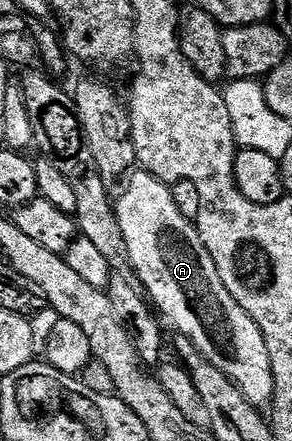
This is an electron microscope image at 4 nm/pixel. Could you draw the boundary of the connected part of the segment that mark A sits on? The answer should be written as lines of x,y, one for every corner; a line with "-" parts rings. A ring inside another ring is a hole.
133,171
128,174
125,183
125,190
116,194
115,208
117,222
123,231
125,256
128,264
133,264
133,269
137,272
136,280
140,288
147,294
156,312
162,318
165,316
177,328
176,332
180,336
191,339
197,350
208,361
215,363
215,367
219,367
219,371
223,371
223,375
227,375
227,379
231,379
231,383
235,383
235,387
239,387
243,395
247,395
251,404
258,407
268,406
273,400
273,372
263,331
255,323
255,319
251,319
251,315
247,315
247,311
243,311
243,307
239,307
239,303
231,299
231,291
223,287
223,279
219,279
215,259
211,259
207,247
203,247
203,239
196,224
189,221
187,215
180,213
179,207
175,207
172,188
155,175

